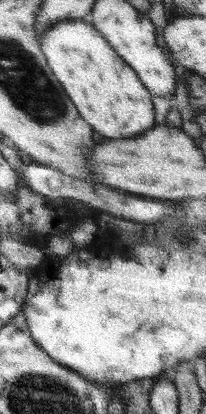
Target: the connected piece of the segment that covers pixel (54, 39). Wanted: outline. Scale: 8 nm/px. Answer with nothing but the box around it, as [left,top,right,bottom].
[41,19,158,139]

